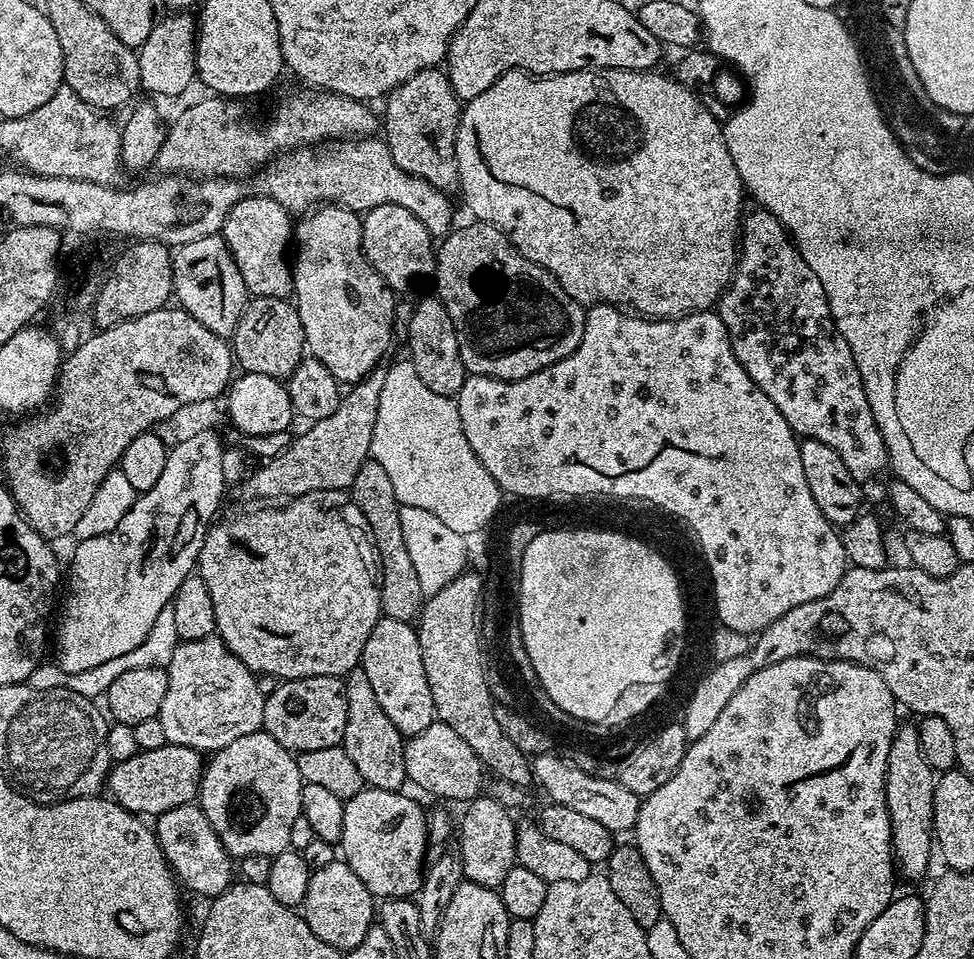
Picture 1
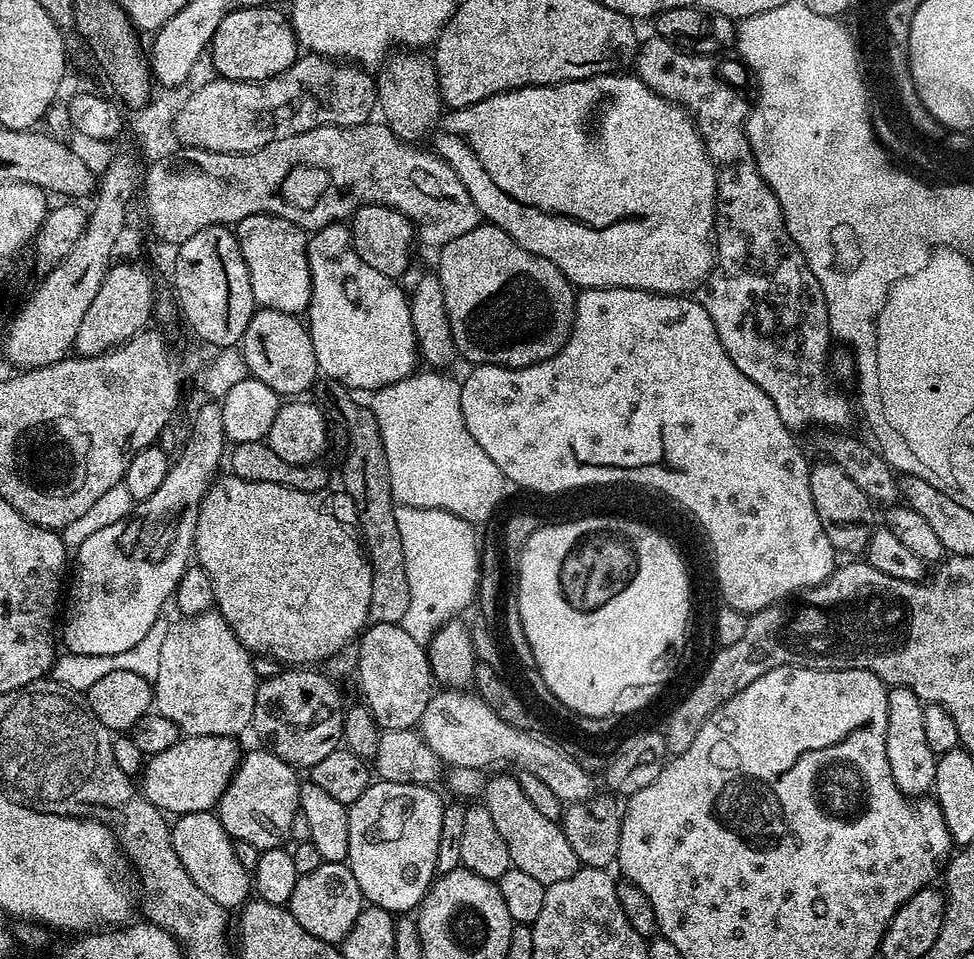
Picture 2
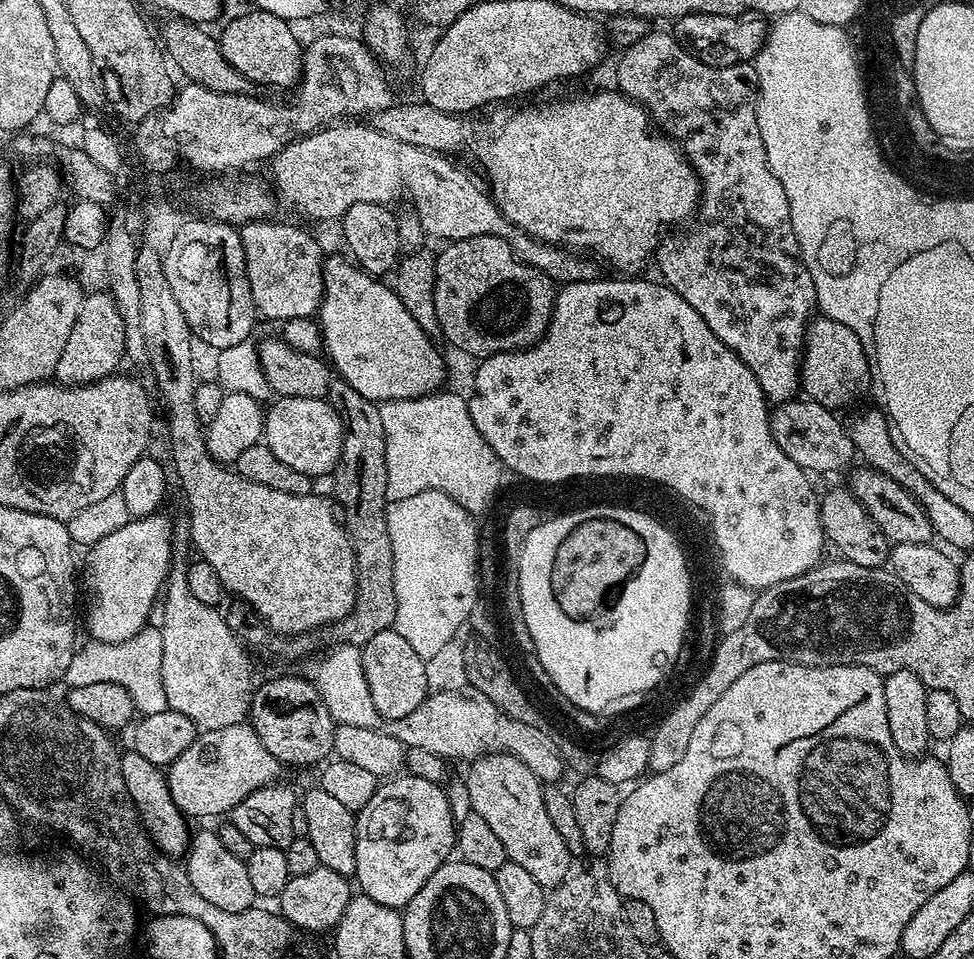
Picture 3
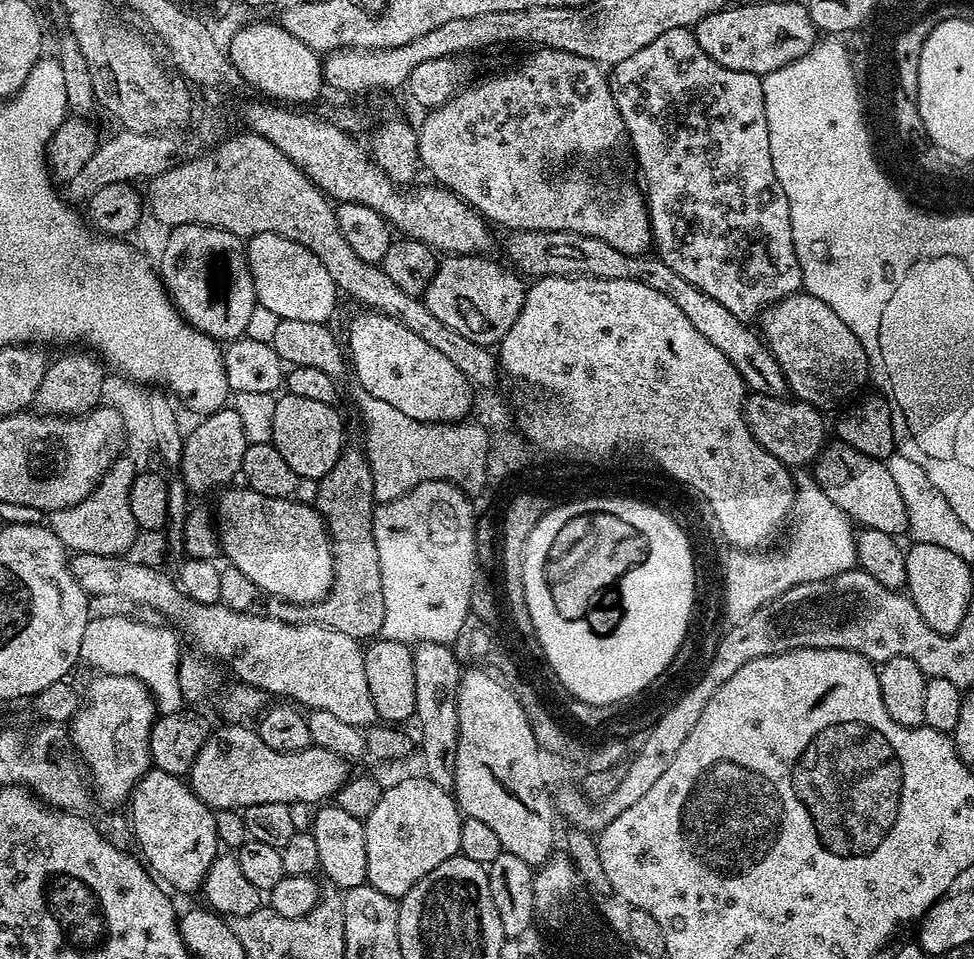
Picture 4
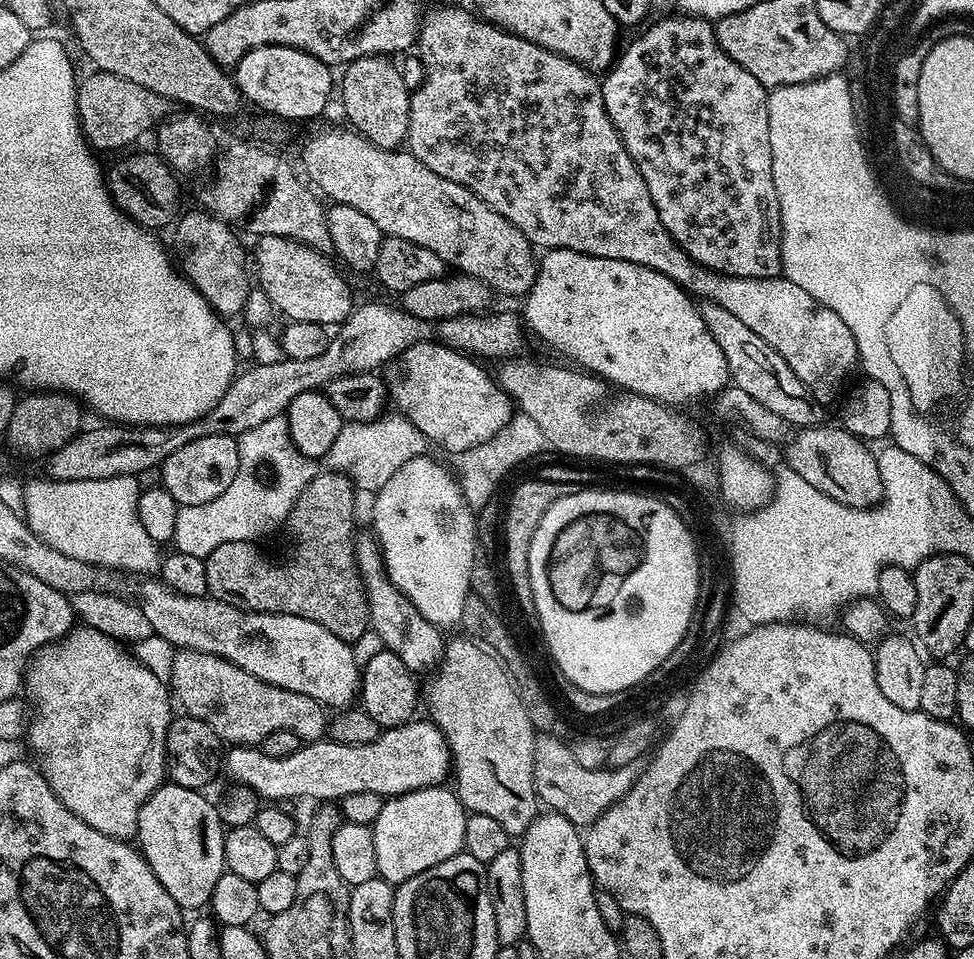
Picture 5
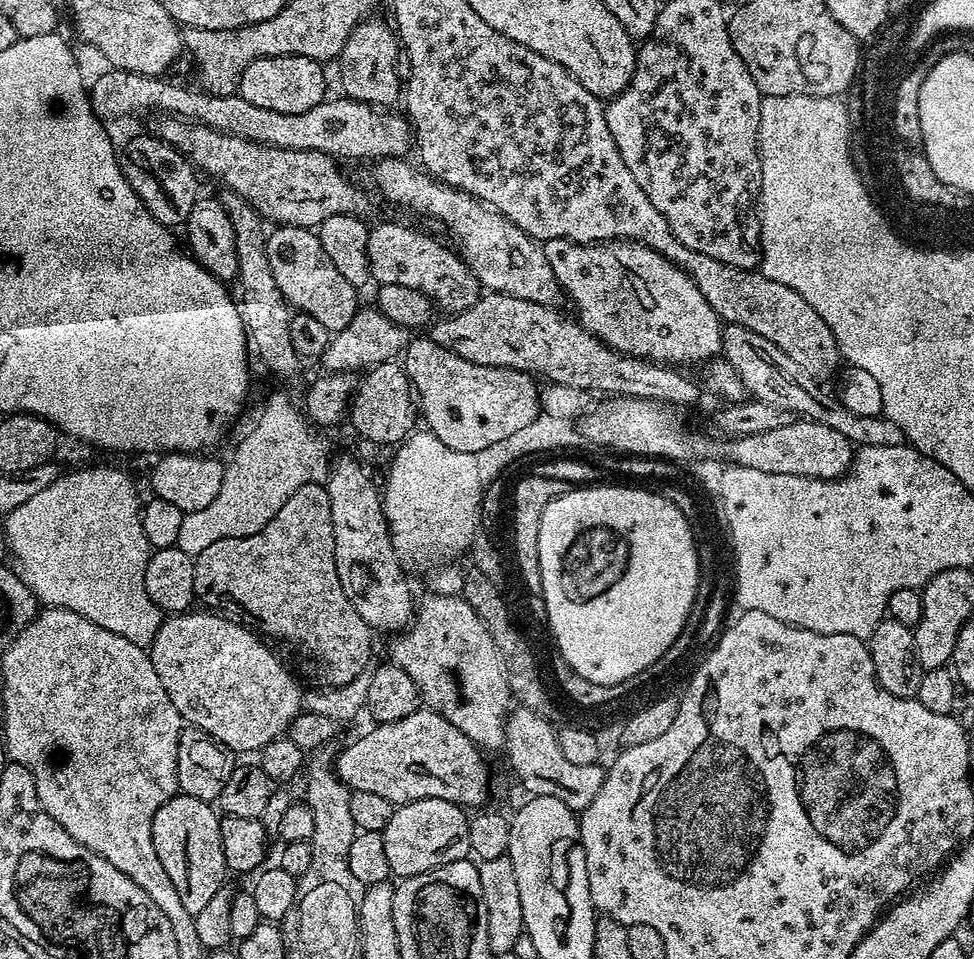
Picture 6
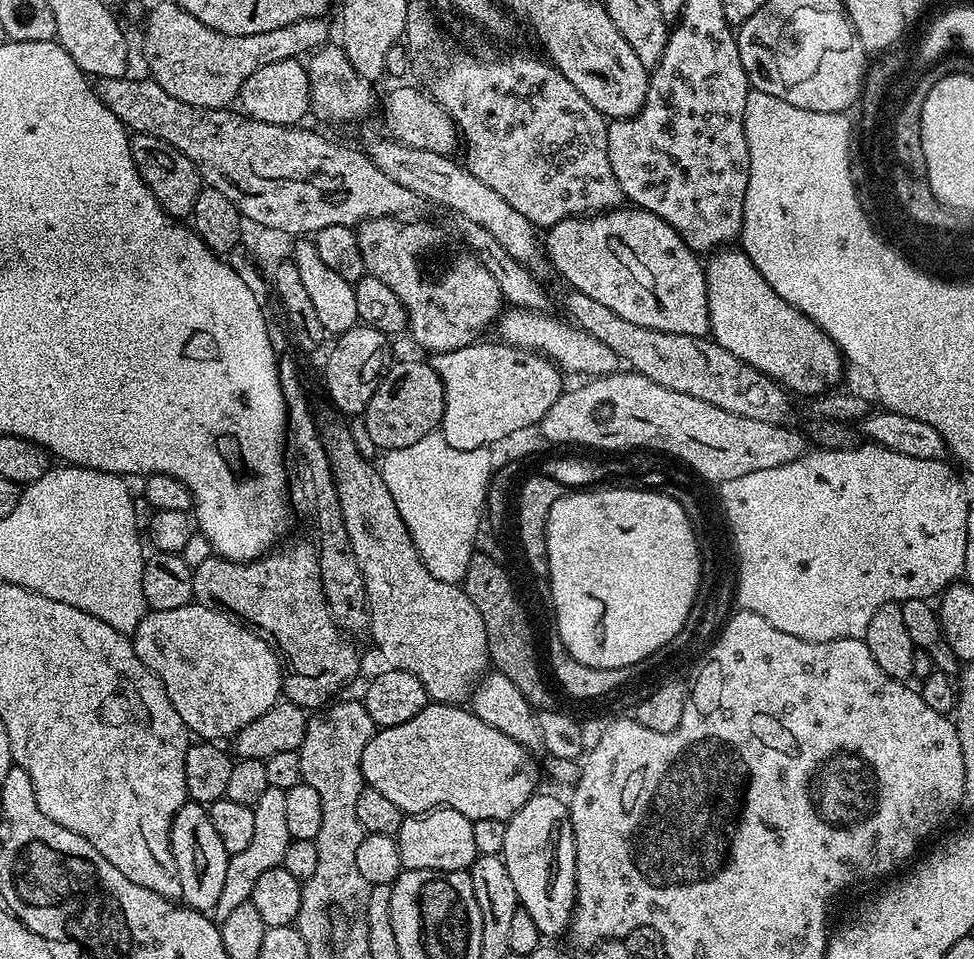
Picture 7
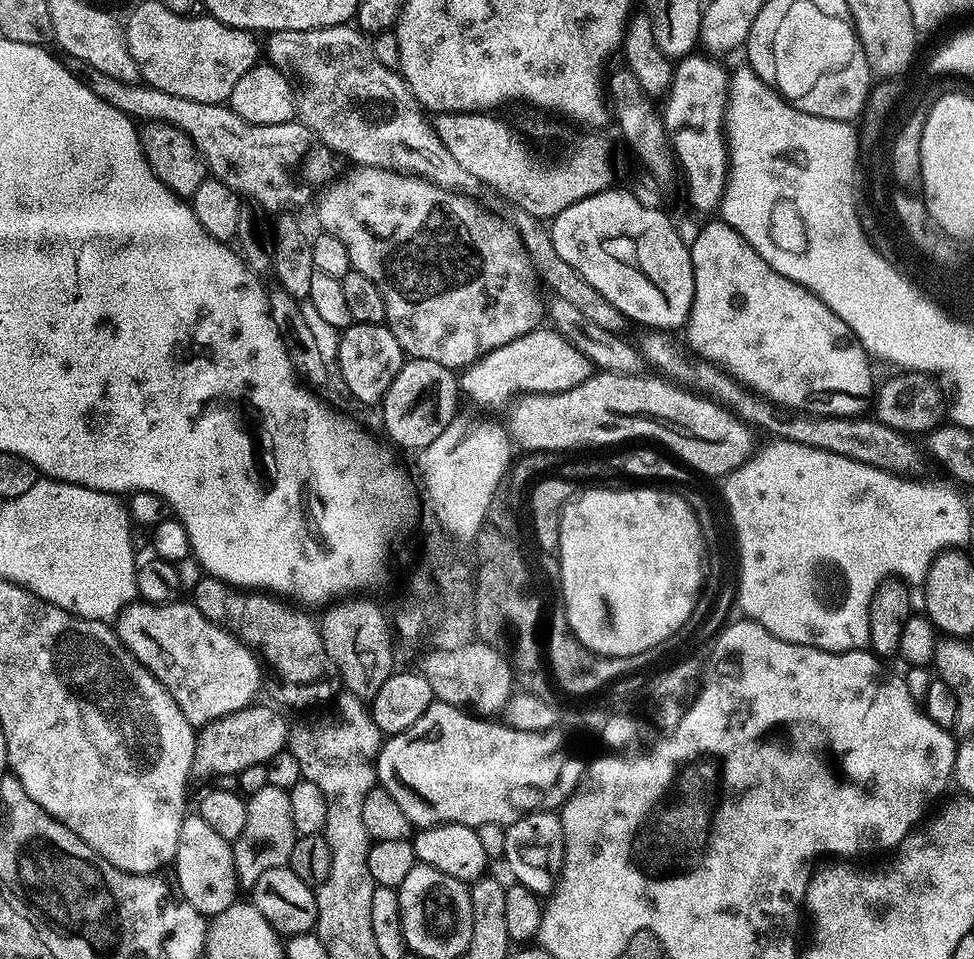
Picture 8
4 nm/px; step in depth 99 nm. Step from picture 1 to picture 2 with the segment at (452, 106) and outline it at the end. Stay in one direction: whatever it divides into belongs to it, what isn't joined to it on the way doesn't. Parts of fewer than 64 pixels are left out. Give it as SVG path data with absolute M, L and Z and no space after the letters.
M396 50L380 65L375 73L376 102L383 123L400 140L424 142L433 135L442 119L446 105L440 99L436 62L431 55L420 50Z

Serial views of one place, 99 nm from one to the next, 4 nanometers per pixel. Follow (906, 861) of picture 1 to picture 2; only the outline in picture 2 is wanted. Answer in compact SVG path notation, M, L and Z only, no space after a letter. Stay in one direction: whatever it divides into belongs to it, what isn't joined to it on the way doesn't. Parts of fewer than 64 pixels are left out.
M888 688L886 698L886 762L890 762L890 774L894 774L894 786L902 790L904 796L923 797L932 792L932 783L936 773L937 753L930 750L926 742L926 733L922 716L924 701L909 688Z

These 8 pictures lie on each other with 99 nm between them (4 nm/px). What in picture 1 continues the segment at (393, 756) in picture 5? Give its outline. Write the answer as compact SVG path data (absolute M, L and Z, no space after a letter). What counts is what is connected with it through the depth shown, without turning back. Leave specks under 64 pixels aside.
M167 743L158 750L137 751L135 756L113 763L106 788L112 791L109 792L111 799L126 811L135 812L141 818L155 818L166 810L174 810L174 806L190 804L197 799L204 766L201 753L193 748Z

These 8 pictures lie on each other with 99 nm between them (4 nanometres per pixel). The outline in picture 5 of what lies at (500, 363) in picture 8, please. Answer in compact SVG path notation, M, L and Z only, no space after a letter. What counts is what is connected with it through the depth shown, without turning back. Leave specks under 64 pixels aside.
M425 342L410 346L400 356L389 361L382 372L387 395L396 403L395 411L408 419L428 442L461 454L493 439L514 415L512 399L506 395L491 375L479 368L471 355L448 348L439 342Z

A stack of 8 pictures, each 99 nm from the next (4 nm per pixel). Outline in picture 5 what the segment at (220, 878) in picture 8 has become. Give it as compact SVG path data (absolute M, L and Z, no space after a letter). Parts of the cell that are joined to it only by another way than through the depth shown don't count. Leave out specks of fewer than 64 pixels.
M171 782L160 785L150 798L138 810L136 819L135 839L140 840L138 851L145 862L154 870L158 882L166 886L166 894L174 898L174 902L181 910L188 908L200 908L211 901L214 894L214 886L218 886L218 878L226 871L224 867L224 824L218 818L215 803L204 797L203 791L186 786L178 786Z

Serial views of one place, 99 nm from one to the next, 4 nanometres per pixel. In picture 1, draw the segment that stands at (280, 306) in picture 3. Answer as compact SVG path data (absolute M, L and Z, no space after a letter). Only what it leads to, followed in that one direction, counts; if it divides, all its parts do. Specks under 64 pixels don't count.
M245 196L226 214L222 235L252 296L287 297L291 293L290 245L294 240L294 220L283 206L265 196Z

